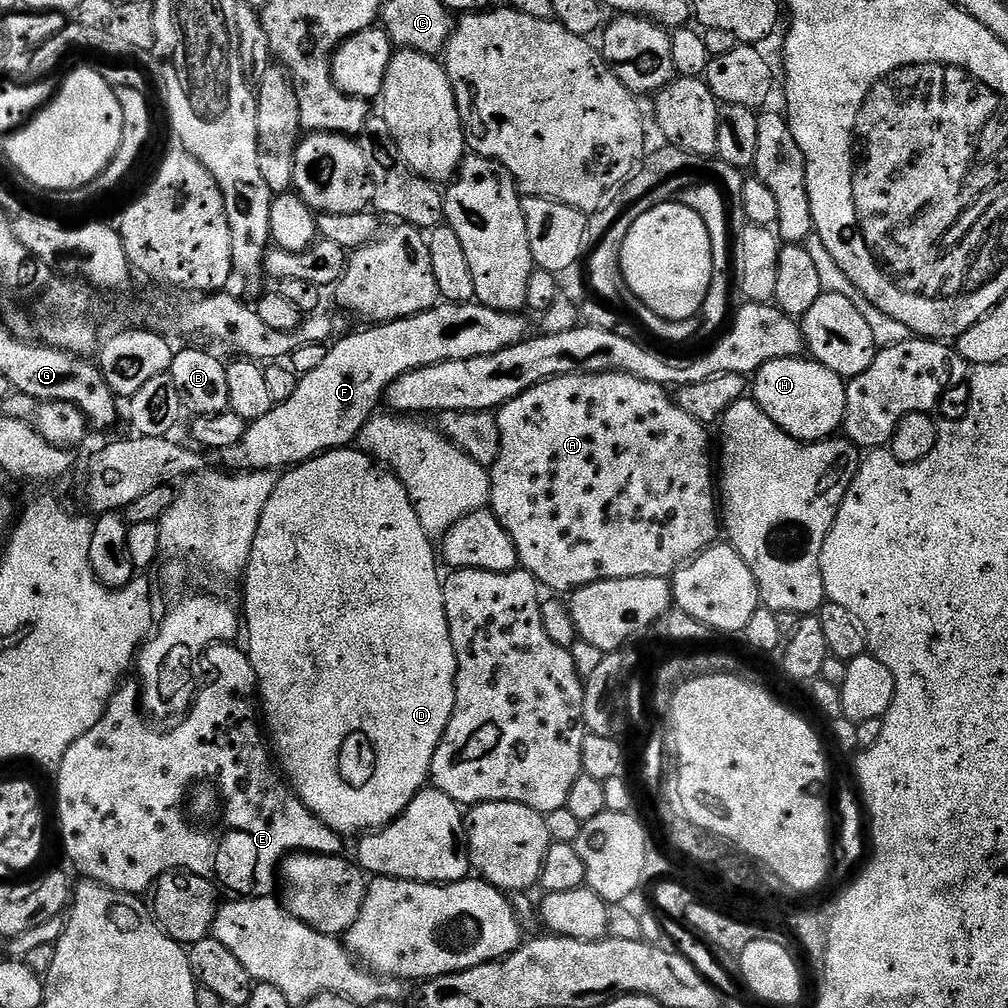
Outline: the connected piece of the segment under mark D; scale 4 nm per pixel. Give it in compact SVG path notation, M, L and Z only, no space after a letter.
M356 446L335 448L305 464L287 469L277 479L274 494L270 494L270 502L266 502L266 510L262 510L258 534L254 534L254 546L248 559L248 567L242 576L242 624L246 629L246 636L248 632L246 651L250 666L254 666L258 700L262 705L262 720L270 737L270 748L274 753L275 763L282 769L297 798L322 823L330 826L330 830L339 832L345 838L367 834L384 827L391 820L397 820L406 810L406 806L410 806L412 799L424 791L430 780L434 754L454 714L456 655L446 622L442 572L436 569L438 552L437 549L436 552L432 549L432 544L426 530L422 530L422 522L410 502L410 494L406 494L406 486L402 486L398 477L383 464L373 460L367 452Z

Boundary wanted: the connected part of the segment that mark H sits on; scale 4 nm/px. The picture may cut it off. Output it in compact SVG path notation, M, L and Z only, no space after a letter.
M782 358L766 362L754 373L751 395L768 417L786 434L801 442L835 437L841 431L846 414L848 385L845 377L826 370L811 358Z

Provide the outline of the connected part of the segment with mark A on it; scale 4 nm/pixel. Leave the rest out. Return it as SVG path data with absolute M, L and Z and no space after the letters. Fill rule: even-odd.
M603 372L602 374L580 374L578 376L555 376L552 380L544 380L538 386L534 386L530 390L523 392L518 398L511 400L509 404L505 404L503 408L495 413L498 422L498 430L500 431L500 453L498 458L490 466L490 475L492 478L492 499L490 501L490 510L498 518L498 522L506 530L506 534L510 534L510 538L516 547L516 553L520 559L519 567L523 571L529 572L530 575L537 580L545 589L553 588L553 593L565 594L571 593L573 590L593 584L599 580L617 580L618 578L638 578L639 576L662 576L671 577L676 569L683 564L693 560L698 553L705 552L713 544L717 543L718 537L722 532L722 516L718 511L718 484L714 479L714 460L708 457L708 432L709 429L705 425L699 424L694 418L690 418L690 414L686 414L686 410L682 410L680 405L676 403L671 395L667 396L665 389L658 384L651 384L642 378L634 378L630 374L622 374L621 372ZM610 480L622 480L626 484L632 486L610 486L606 488L606 484L610 484Z

